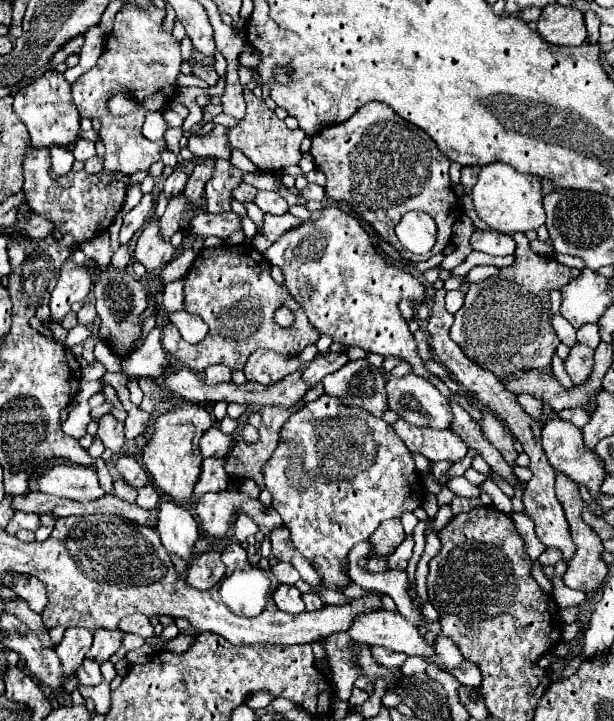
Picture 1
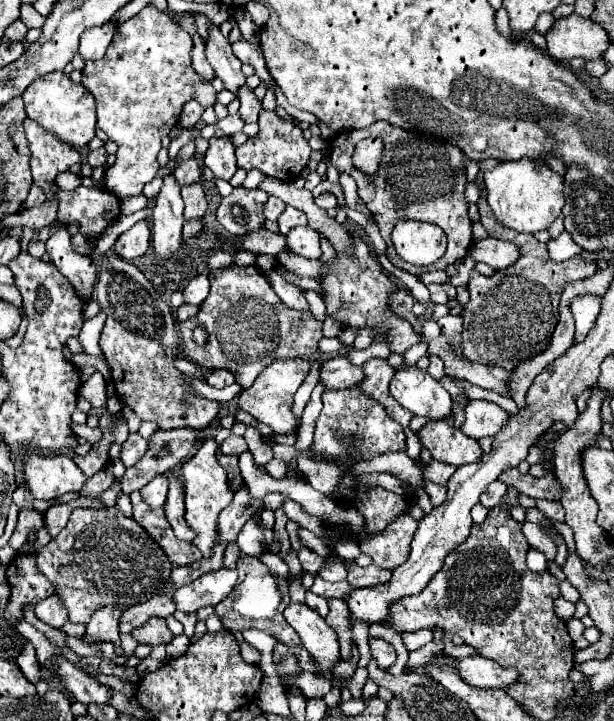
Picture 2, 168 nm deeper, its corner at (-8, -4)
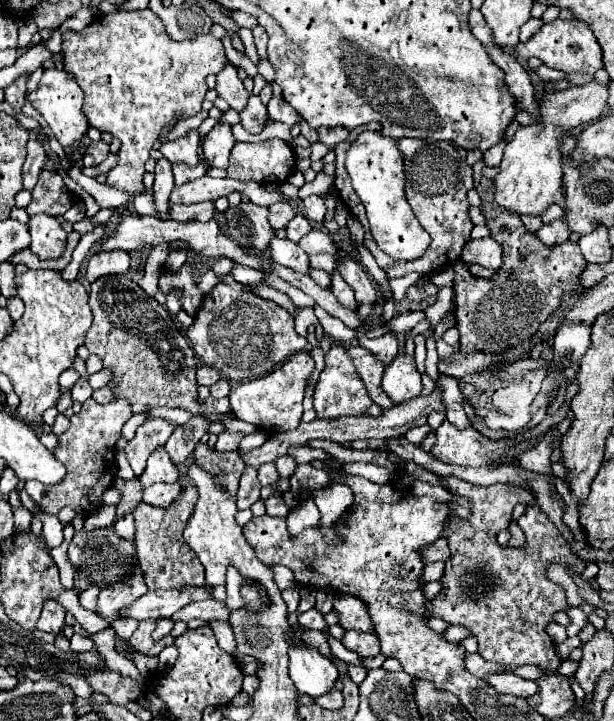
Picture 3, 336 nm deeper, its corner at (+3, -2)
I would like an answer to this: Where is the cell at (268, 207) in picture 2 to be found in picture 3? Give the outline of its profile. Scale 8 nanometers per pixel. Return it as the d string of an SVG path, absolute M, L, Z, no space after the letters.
M275 203L269 207L269 223L273 229L285 229L289 219L293 219L295 211L287 203Z

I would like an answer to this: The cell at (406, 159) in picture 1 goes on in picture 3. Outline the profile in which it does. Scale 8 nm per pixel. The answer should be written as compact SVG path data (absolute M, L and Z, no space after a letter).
M369 123L367 127L357 127L351 131L351 137L343 143L339 143L335 147L335 155L337 155L337 171L335 171L335 187L339 191L339 197L343 199L343 203L347 205L347 209L351 213L357 215L357 219L361 221L361 225L365 227L365 247L373 253L373 257L377 259L379 267L387 273L387 277L403 277L405 273L417 271L421 275L427 275L439 267L447 267L451 263L455 263L461 255L463 245L471 239L469 233L473 229L473 223L469 219L469 201L467 201L467 193L473 189L473 169L465 163L465 149L455 147L451 141L433 141L433 139L401 139L401 151L405 155L405 173L407 173L407 201L421 227L431 235L431 249L425 251L425 255L421 255L421 259L415 261L393 261L389 259L375 243L371 231L369 231L369 223L365 217L365 207L361 205L357 193L351 187L351 177L345 171L345 155L349 149L349 143L353 143L353 139L357 139L357 135L365 129L373 129L379 131L381 125L379 123Z

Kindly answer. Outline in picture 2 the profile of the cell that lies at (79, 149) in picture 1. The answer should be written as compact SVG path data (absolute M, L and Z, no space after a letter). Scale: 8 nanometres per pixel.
M100 147L100 149L94 149L94 151L90 151L88 153L88 165L90 167L102 167L102 165L106 165L106 157L108 157L108 153L106 153L106 149L104 147Z

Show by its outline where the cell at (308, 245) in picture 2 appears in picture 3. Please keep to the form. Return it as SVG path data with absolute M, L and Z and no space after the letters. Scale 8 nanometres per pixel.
M313 229L311 233L307 233L299 241L299 245L303 247L303 251L307 251L313 269L323 269L329 275L333 275L337 271L337 251L339 251L339 247L335 245L335 241L331 239L329 233L325 233L321 229Z

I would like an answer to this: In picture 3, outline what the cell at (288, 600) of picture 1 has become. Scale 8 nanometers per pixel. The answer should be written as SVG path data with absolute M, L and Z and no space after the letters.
M309 645L303 649L289 649L289 661L289 675L299 693L317 699L335 687L339 671L317 649Z

